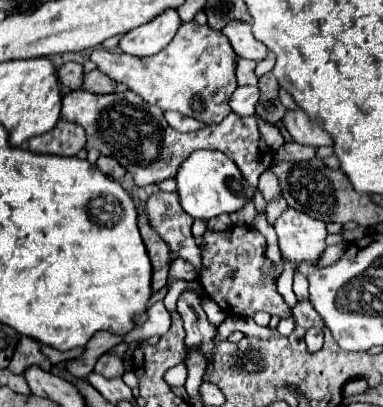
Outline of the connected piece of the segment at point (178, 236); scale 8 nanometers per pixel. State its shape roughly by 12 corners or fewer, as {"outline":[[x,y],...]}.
{"outline":[[158,191],[146,201],[152,229],[170,251],[200,271],[192,217],[178,193]]}

